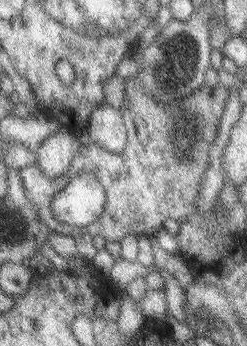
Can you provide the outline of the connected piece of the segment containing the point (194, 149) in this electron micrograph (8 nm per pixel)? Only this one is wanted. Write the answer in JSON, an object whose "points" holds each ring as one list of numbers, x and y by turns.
{"points":[[136,74,126,78,124,106,120,108,120,112,126,124,126,132,129,134,127,134,127,144,123,152,120,154,109,153,96,144,93,145,93,143,81,146,77,152,78,162,75,169,79,168,94,173,106,191,106,204,103,213,87,227,71,227,57,221,53,217,51,204,54,194,62,190,63,186,67,184,69,176,50,179,40,171,35,162,18,170,27,199,38,213,38,218,55,234,78,239,79,235,85,233,91,236,99,235,106,241,118,242,126,235,136,235,141,241,155,237,157,232,164,228,167,219,175,219,175,221,181,222,196,213,195,202,199,184,208,168,209,151,211,151,213,141,217,139,216,129,229,96,230,92,227,87,217,79,212,79,204,87,184,97,184,99,178,99,174,103,156,103,142,89]]}

